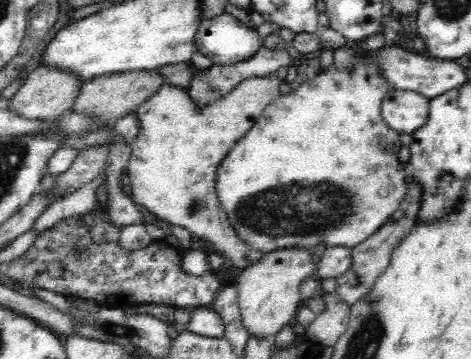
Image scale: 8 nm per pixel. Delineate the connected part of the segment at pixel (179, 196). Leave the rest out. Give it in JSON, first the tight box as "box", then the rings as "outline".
{"box":[127,73,281,268],"outline":[[[277,73],[265,77],[247,78],[226,96],[208,104],[202,110],[199,110],[195,100],[191,100],[187,87],[176,87],[165,82],[154,96],[140,104],[135,111],[139,119],[139,134],[131,145],[132,154],[127,167],[132,184],[130,199],[158,218],[167,220],[174,226],[182,226],[198,238],[211,242],[222,259],[230,260],[236,268],[248,268],[256,264],[264,253],[245,244],[235,233],[216,193],[217,171],[226,153],[230,152],[250,128],[256,125],[258,118],[271,102],[281,96],[278,89],[280,81]]]}

